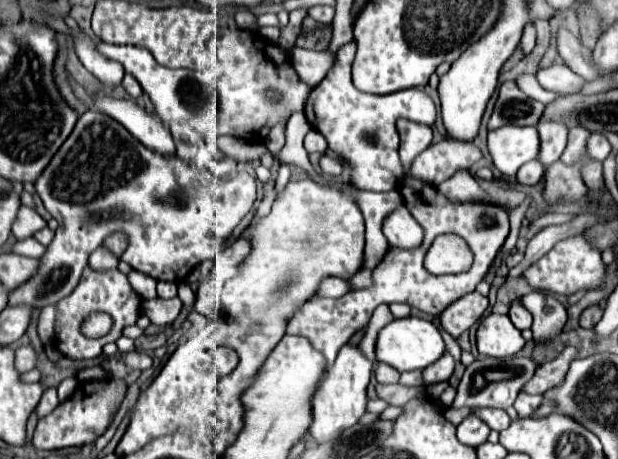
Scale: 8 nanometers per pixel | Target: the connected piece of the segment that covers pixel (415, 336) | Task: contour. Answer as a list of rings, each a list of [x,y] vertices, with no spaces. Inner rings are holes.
[[[403,317],[393,319],[389,325],[385,325],[377,335],[375,355],[379,363],[387,363],[395,367],[397,371],[413,371],[413,369],[425,369],[427,365],[435,363],[445,351],[445,343],[441,339],[439,329],[425,319],[419,317]]]

